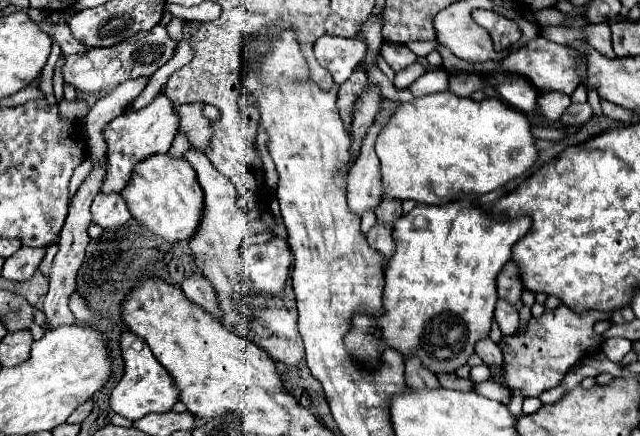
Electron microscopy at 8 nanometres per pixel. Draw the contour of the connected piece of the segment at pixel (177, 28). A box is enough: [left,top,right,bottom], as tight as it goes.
[166,17,183,43]

